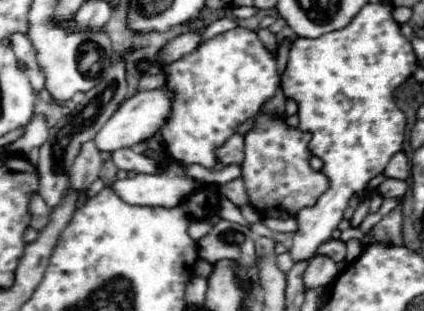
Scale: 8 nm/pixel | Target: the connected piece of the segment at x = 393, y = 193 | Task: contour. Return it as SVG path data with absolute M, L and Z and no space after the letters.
M384 179L384 183L378 187L378 195L384 199L402 199L406 193L406 181L398 181L398 179Z

